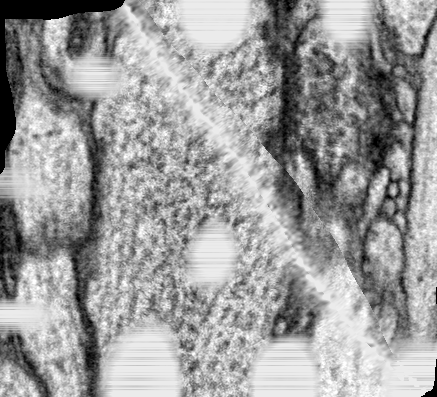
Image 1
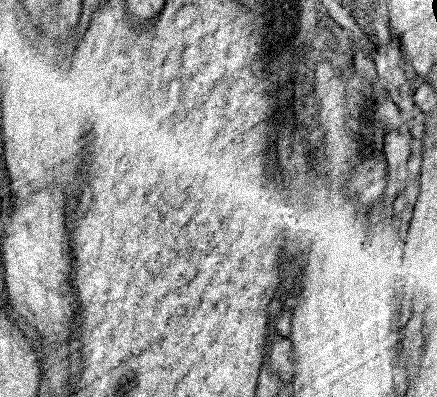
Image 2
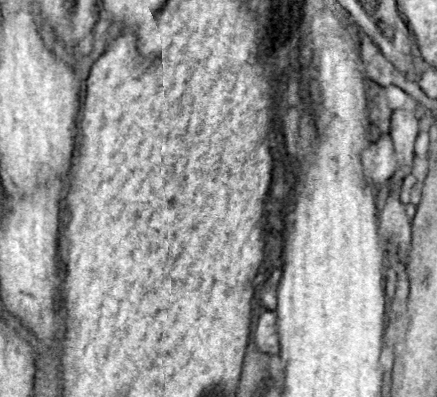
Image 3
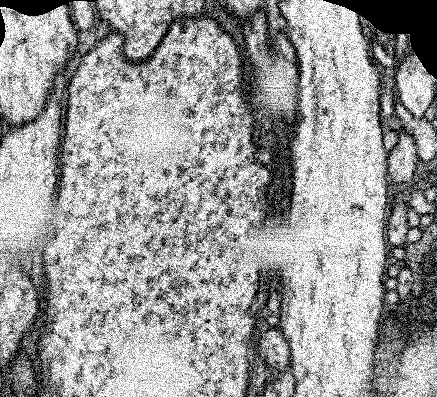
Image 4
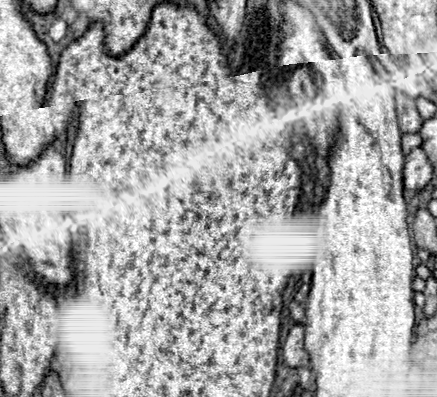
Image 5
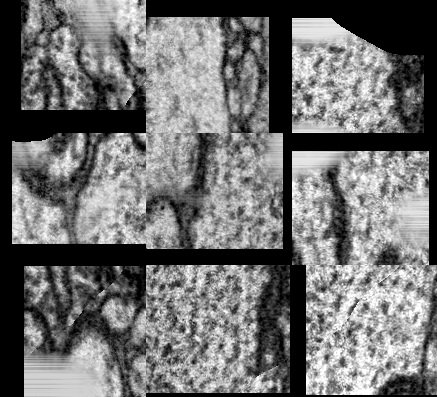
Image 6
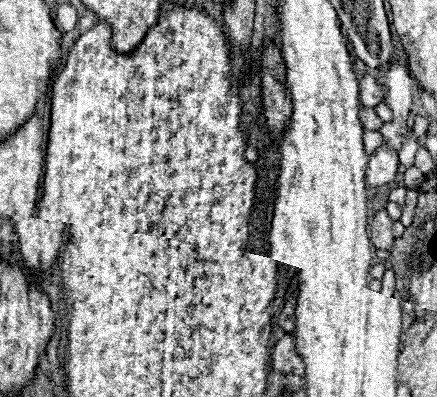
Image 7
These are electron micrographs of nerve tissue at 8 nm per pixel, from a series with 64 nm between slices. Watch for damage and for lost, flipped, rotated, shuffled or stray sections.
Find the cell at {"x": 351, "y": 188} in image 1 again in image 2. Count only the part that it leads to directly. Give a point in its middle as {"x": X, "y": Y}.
{"x": 369, "y": 181}

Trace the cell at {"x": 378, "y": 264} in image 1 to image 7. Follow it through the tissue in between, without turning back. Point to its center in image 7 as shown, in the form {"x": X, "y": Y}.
{"x": 382, "y": 231}

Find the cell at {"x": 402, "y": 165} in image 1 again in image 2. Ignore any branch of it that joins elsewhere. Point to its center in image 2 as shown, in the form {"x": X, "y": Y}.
{"x": 414, "y": 164}

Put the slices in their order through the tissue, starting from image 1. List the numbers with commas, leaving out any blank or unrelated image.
1, 6, 2, 3, 5, 7, 4

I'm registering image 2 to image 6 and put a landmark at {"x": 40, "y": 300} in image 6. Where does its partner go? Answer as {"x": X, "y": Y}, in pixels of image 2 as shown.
{"x": 313, "y": 147}

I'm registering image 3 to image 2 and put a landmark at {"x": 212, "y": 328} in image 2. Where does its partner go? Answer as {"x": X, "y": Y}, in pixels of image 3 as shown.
{"x": 199, "y": 301}

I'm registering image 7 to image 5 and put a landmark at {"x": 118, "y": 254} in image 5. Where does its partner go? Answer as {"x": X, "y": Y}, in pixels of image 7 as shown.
{"x": 108, "y": 265}

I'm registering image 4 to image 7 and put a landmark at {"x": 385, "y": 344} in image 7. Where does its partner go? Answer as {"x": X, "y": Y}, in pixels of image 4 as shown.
{"x": 369, "y": 341}

